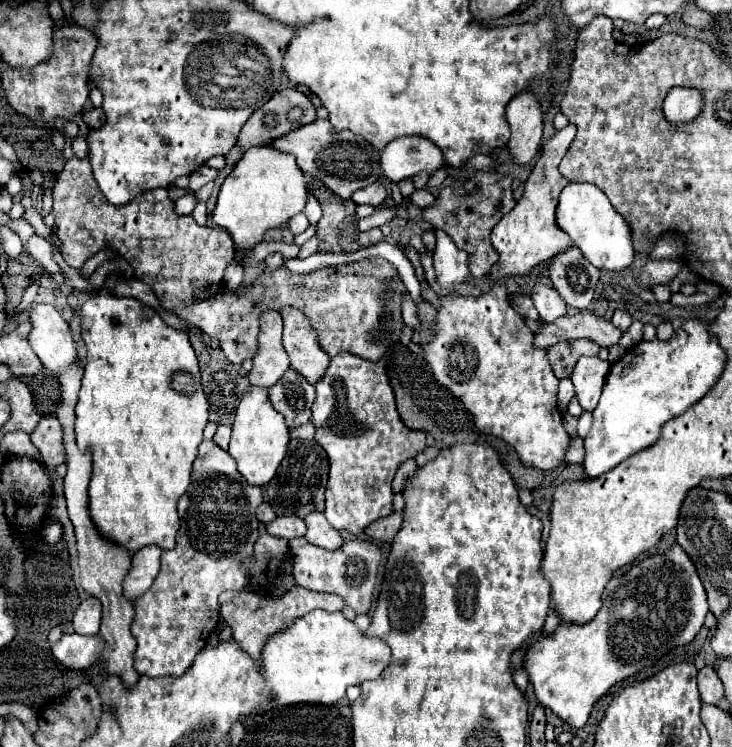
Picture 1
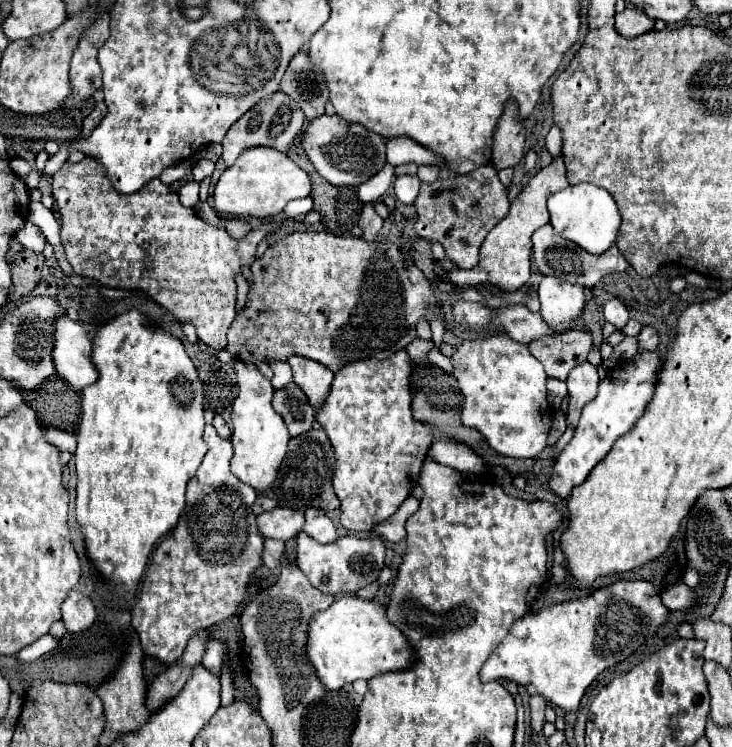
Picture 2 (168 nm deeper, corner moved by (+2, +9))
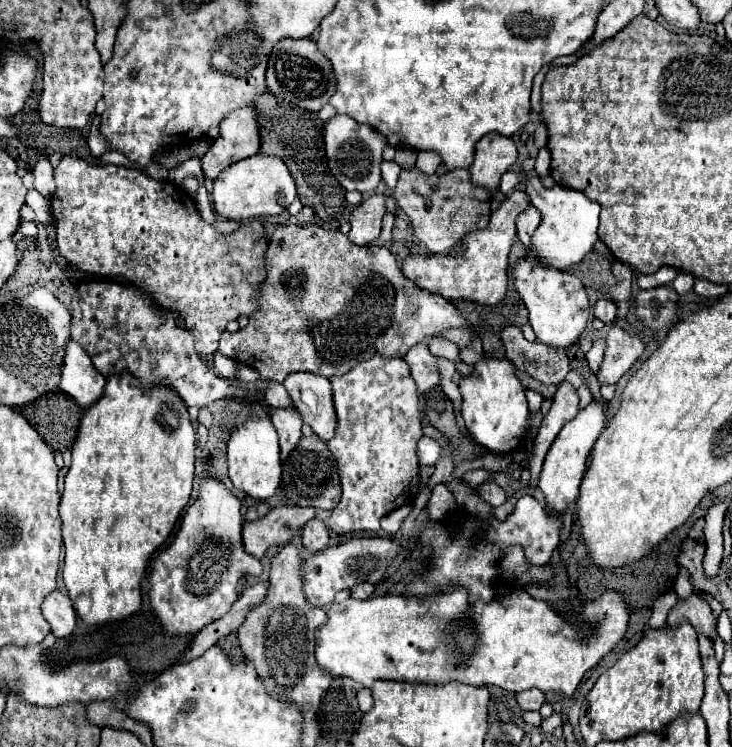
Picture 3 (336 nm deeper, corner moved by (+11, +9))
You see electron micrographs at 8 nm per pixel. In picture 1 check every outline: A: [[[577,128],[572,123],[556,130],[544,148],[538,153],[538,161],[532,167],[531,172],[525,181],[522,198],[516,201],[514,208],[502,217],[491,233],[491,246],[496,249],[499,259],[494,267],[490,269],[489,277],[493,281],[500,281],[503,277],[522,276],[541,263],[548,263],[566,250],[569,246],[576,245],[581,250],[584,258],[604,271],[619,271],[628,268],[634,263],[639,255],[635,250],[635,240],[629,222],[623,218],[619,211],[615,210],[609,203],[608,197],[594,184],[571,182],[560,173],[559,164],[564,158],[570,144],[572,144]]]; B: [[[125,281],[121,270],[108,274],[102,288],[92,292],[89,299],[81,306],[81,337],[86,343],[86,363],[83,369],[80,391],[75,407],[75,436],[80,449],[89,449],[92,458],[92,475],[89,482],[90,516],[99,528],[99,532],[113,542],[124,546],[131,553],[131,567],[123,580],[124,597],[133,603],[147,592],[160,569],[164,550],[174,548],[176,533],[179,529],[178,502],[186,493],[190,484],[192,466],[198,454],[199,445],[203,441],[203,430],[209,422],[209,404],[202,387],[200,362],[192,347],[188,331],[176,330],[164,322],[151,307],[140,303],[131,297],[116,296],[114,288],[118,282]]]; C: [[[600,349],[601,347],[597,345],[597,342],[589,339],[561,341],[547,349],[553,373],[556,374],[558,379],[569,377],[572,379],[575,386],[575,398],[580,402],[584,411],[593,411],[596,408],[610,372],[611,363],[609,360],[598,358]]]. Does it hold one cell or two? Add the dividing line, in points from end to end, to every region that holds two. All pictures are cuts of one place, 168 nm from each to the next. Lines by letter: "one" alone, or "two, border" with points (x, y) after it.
A: two, border (568, 182), (558, 194), (554, 216), (557, 225), (573, 244)
B: two, border (164, 549), (154, 544), (143, 545), (131, 555)
C: two, border (597, 356), (582, 355), (577, 360), (570, 376)

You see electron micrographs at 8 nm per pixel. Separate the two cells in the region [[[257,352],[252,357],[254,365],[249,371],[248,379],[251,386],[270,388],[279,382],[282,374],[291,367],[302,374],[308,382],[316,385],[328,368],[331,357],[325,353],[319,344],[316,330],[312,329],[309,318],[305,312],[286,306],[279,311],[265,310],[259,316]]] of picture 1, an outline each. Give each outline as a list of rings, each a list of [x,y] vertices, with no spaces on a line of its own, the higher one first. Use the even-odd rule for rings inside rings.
[[[286,306],[279,314],[283,320],[283,346],[291,369],[316,385],[324,376],[331,357],[321,348],[316,330],[312,329],[305,312]]]
[[[265,310],[259,316],[257,352],[252,357],[254,365],[249,371],[251,386],[270,388],[279,382],[282,374],[290,367],[283,346],[283,320],[279,311]]]

